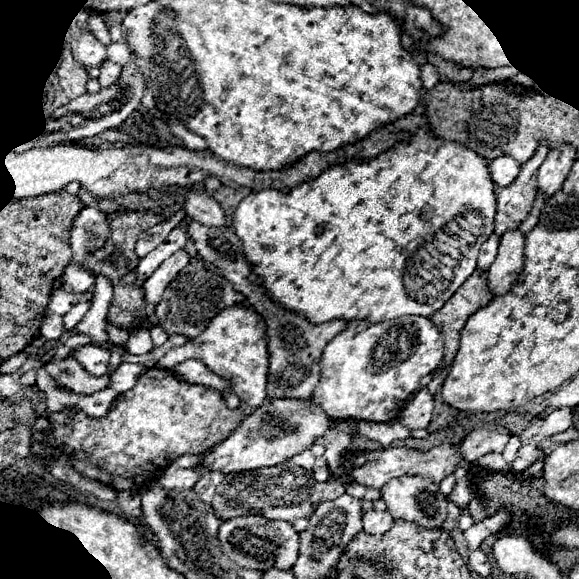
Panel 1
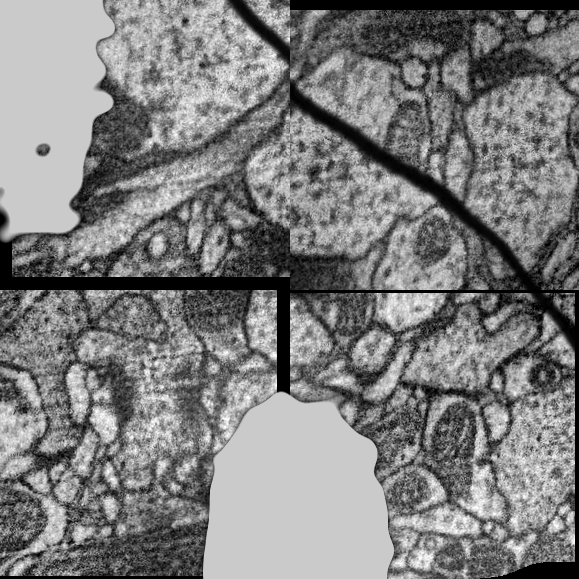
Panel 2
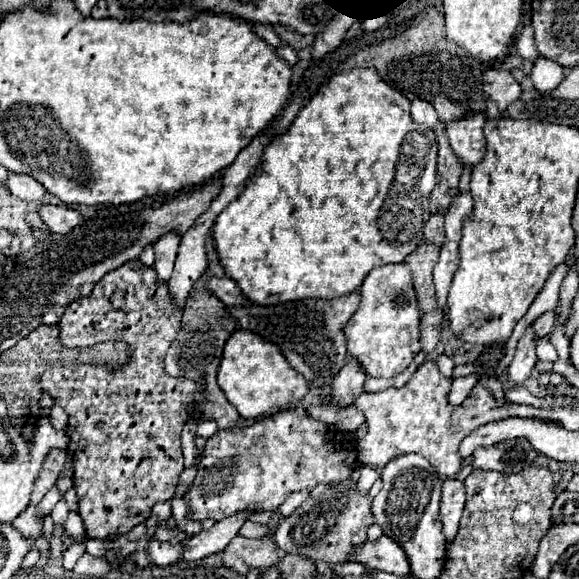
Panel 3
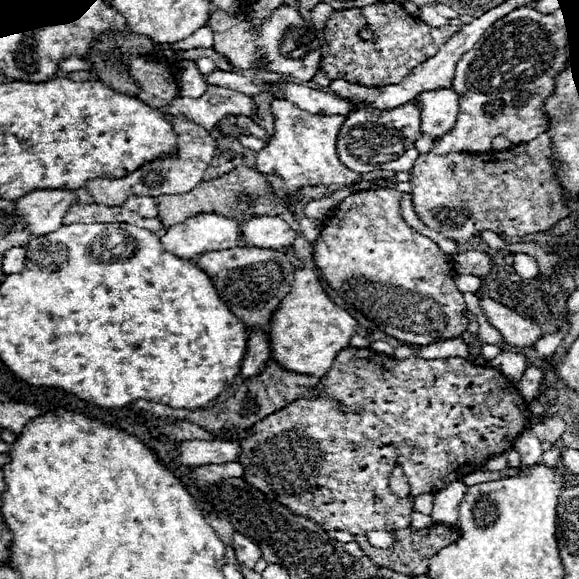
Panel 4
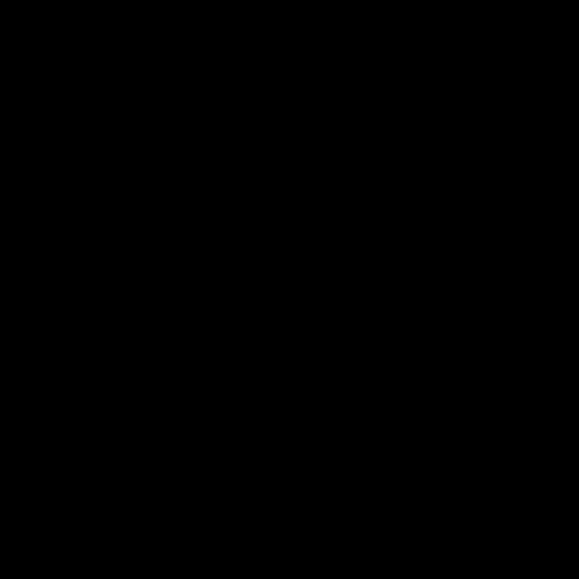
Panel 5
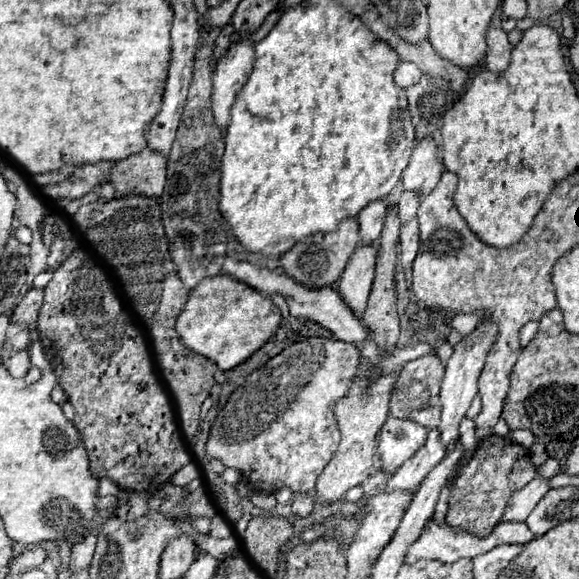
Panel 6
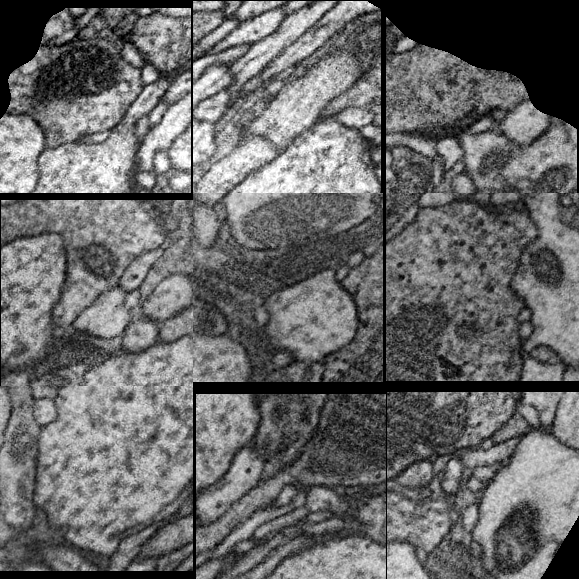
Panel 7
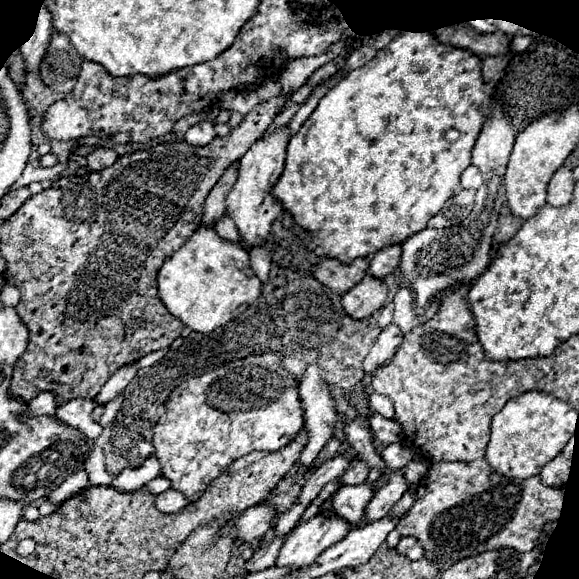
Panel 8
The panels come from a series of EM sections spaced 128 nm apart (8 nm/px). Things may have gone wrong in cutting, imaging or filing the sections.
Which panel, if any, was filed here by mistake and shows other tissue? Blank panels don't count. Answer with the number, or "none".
none

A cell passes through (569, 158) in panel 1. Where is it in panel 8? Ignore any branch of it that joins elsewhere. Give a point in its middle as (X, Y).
(407, 316)

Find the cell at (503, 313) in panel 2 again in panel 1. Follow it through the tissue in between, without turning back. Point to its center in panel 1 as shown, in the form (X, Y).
(381, 433)

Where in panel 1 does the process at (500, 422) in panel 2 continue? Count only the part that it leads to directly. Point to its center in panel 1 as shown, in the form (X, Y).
(377, 523)

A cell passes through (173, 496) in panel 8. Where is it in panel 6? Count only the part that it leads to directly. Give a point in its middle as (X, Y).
(304, 504)

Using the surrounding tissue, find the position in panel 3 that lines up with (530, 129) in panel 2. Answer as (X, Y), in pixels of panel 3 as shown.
(533, 179)

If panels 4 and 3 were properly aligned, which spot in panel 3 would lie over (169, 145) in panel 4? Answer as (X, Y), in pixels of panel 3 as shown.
(477, 299)

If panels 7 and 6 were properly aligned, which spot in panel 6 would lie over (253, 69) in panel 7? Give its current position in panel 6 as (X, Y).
(402, 491)

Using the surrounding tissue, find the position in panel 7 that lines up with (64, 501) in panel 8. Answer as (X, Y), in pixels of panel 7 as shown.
(473, 129)

